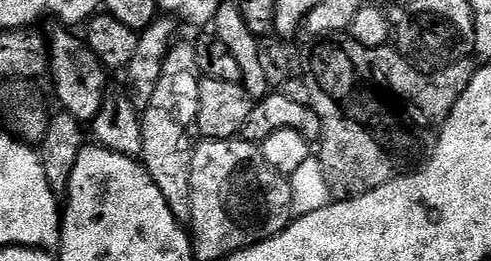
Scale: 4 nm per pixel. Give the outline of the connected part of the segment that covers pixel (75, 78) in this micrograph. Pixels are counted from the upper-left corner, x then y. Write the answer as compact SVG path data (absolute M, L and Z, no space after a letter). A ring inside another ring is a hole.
M63 26L54 27L52 34L48 35L48 61L49 76L52 77L55 94L60 102L62 109L66 113L71 114L78 122L89 124L97 116L97 112L101 112L103 107L103 99L108 97L107 90L108 71L97 56L93 56L93 52L87 47L86 41L82 37L75 35L76 31Z

